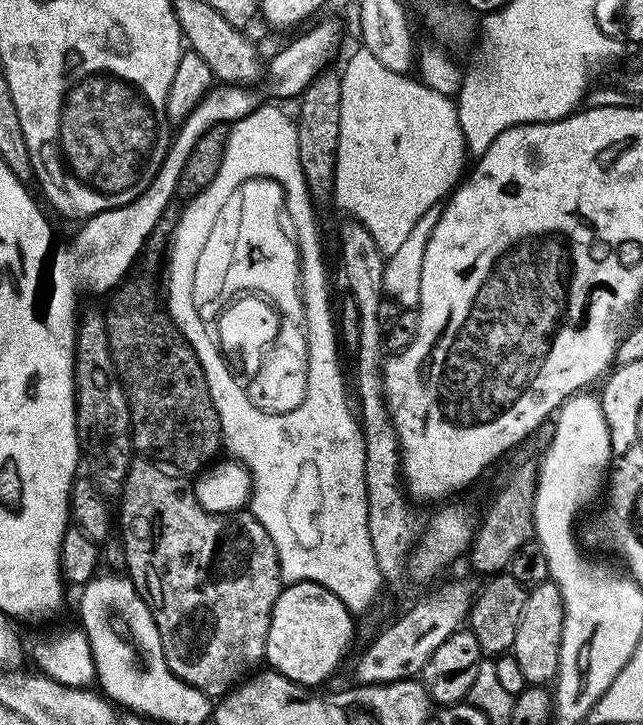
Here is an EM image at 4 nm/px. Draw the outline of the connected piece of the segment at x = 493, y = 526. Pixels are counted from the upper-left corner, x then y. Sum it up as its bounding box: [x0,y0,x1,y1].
[471,459,538,577]

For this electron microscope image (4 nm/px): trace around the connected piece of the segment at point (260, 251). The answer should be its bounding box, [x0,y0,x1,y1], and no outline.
[219,178,308,416]

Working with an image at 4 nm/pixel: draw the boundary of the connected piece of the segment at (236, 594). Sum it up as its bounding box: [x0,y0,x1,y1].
[120,458,282,698]

